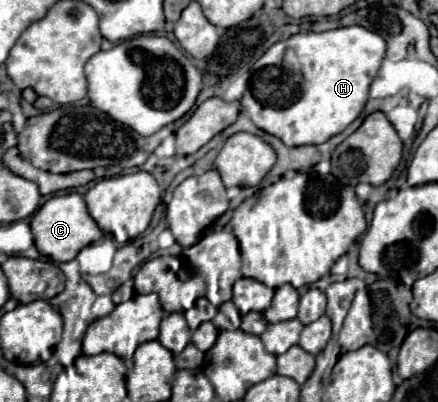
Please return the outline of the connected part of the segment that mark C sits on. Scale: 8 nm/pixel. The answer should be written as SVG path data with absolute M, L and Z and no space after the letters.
M69 193L61 197L51 197L45 205L41 205L31 217L31 231L35 237L35 247L41 255L49 257L55 263L71 261L77 257L79 249L99 241L103 237L101 229L95 225L93 217L87 213L85 201L79 193Z

